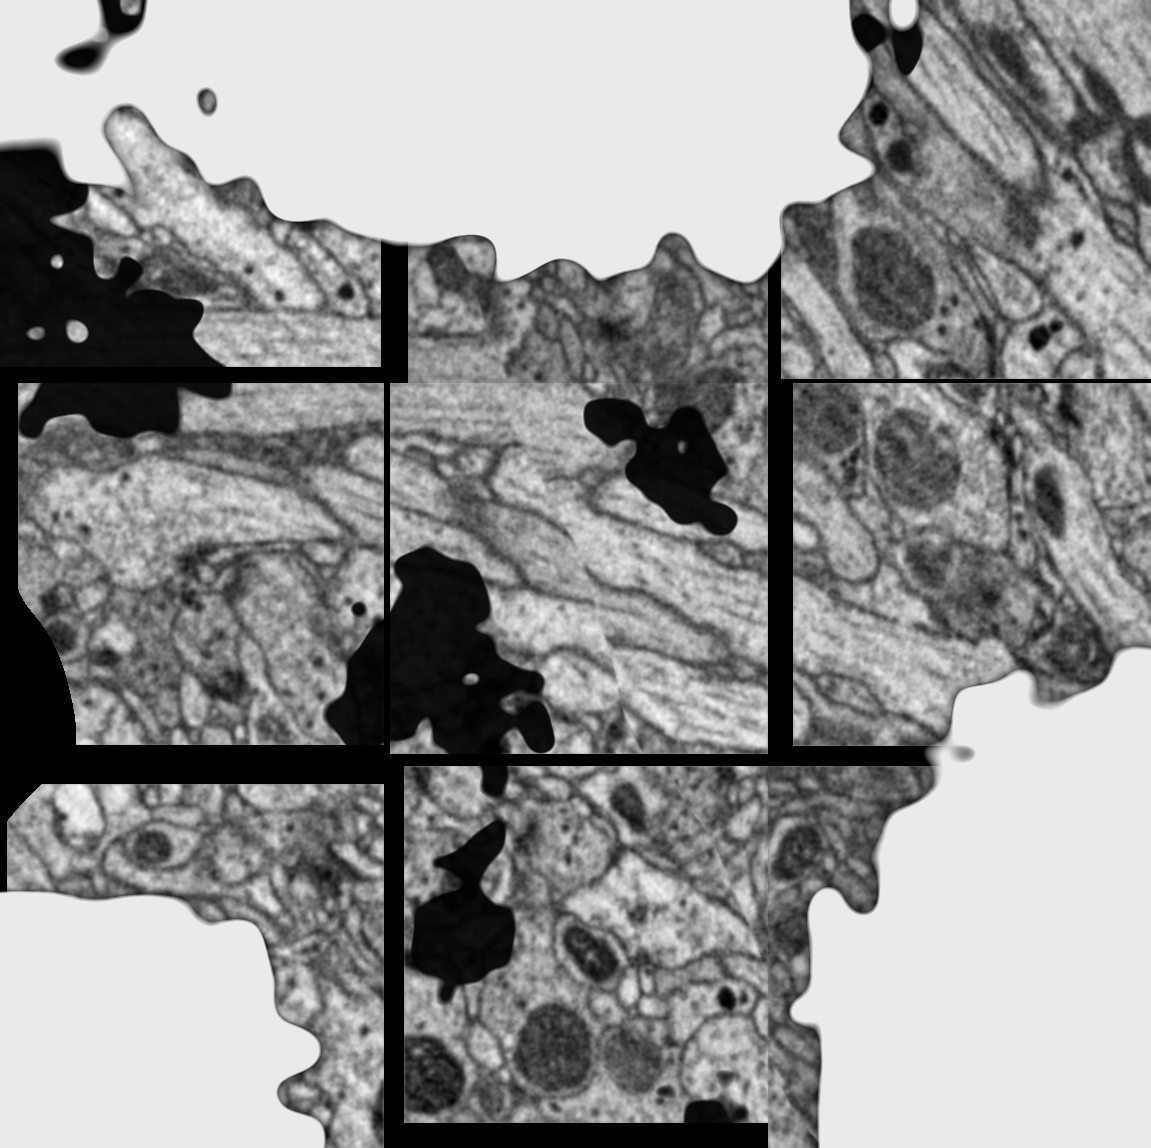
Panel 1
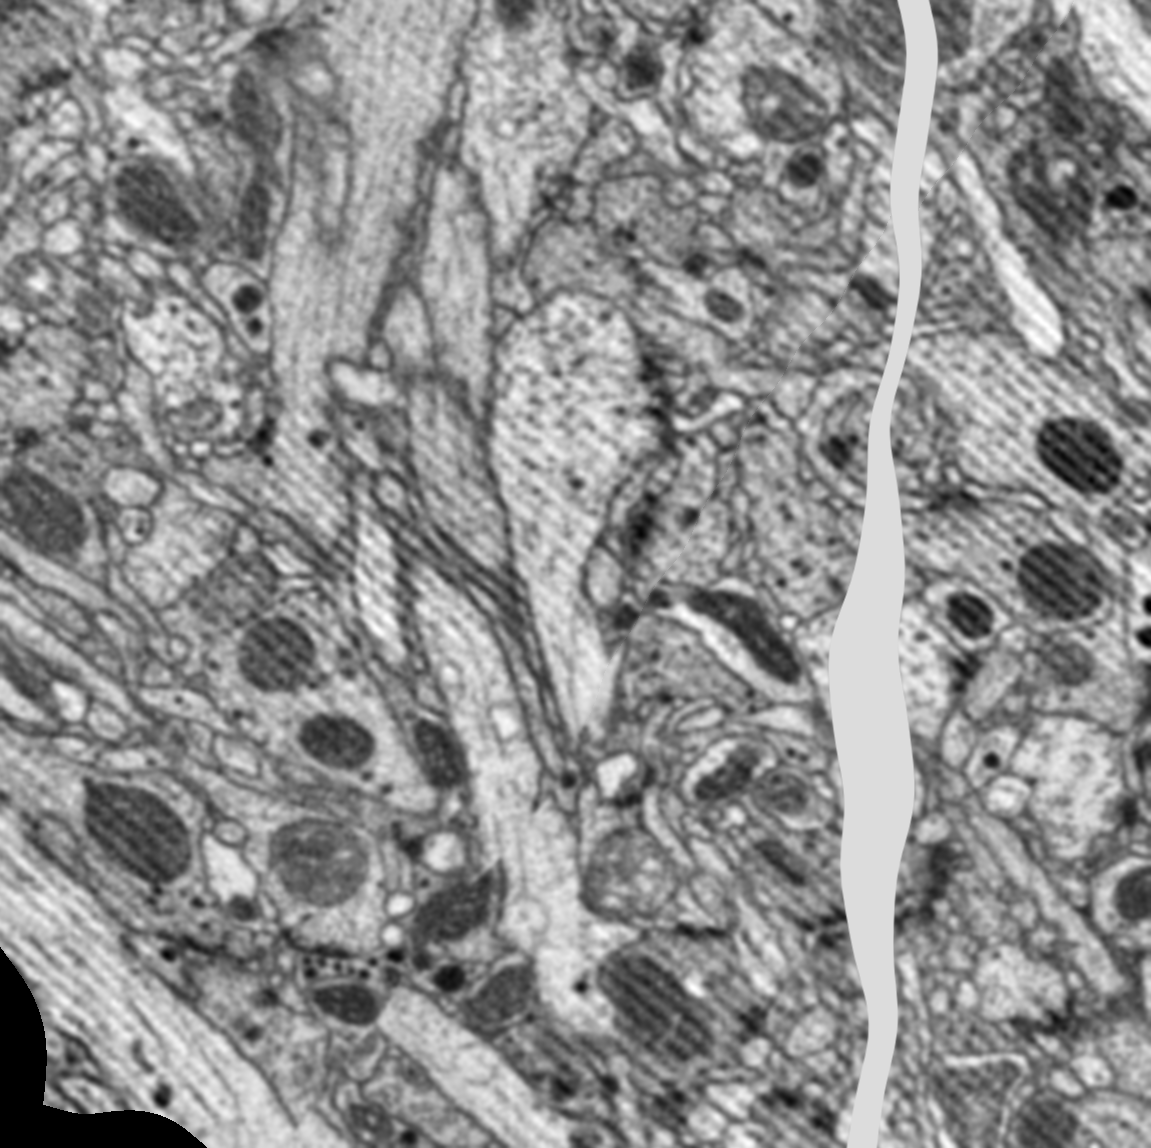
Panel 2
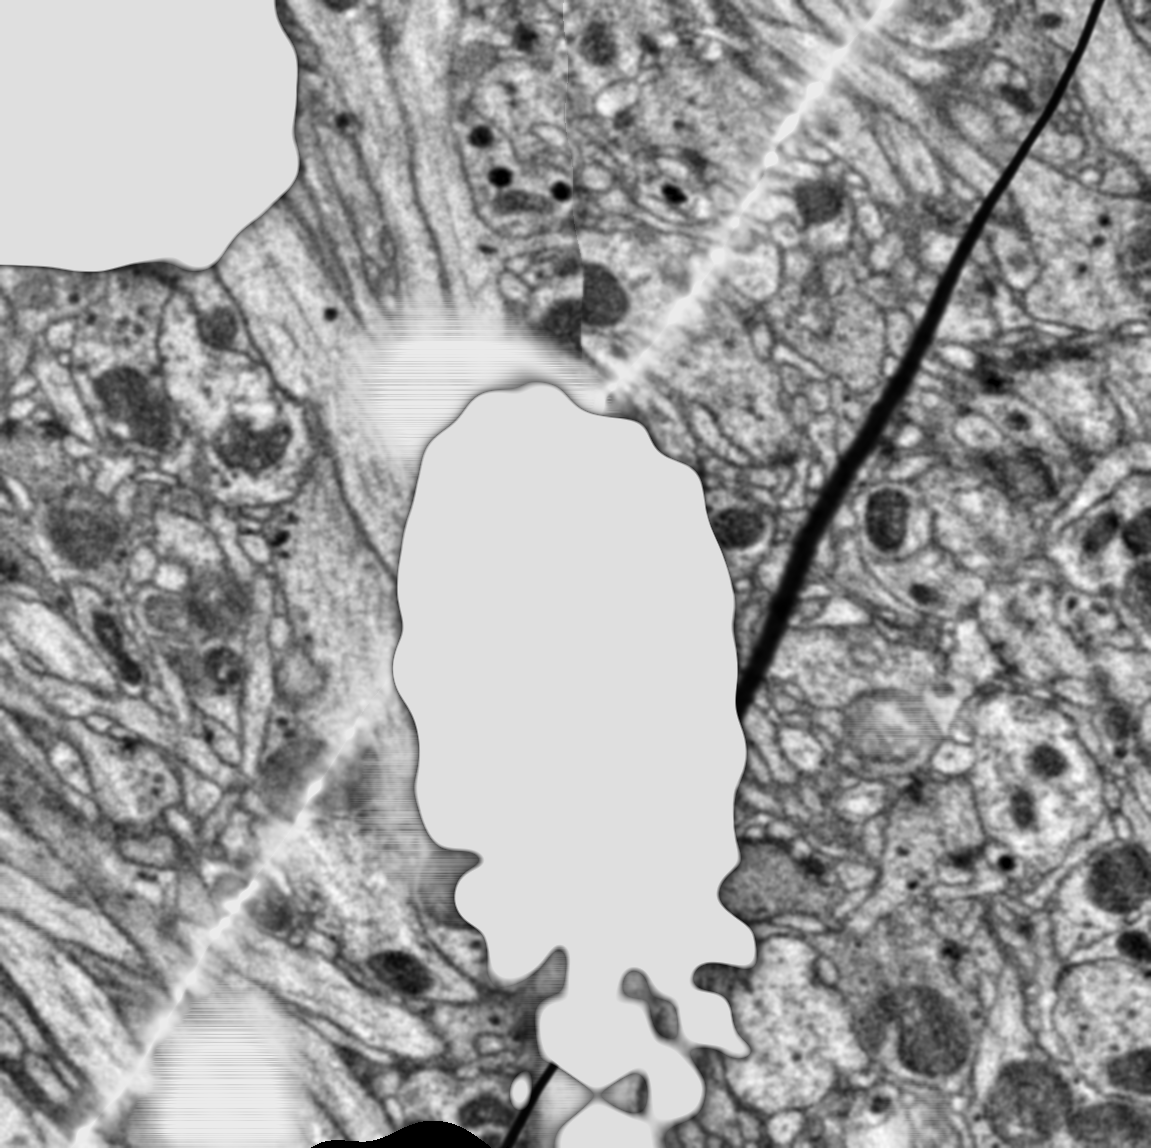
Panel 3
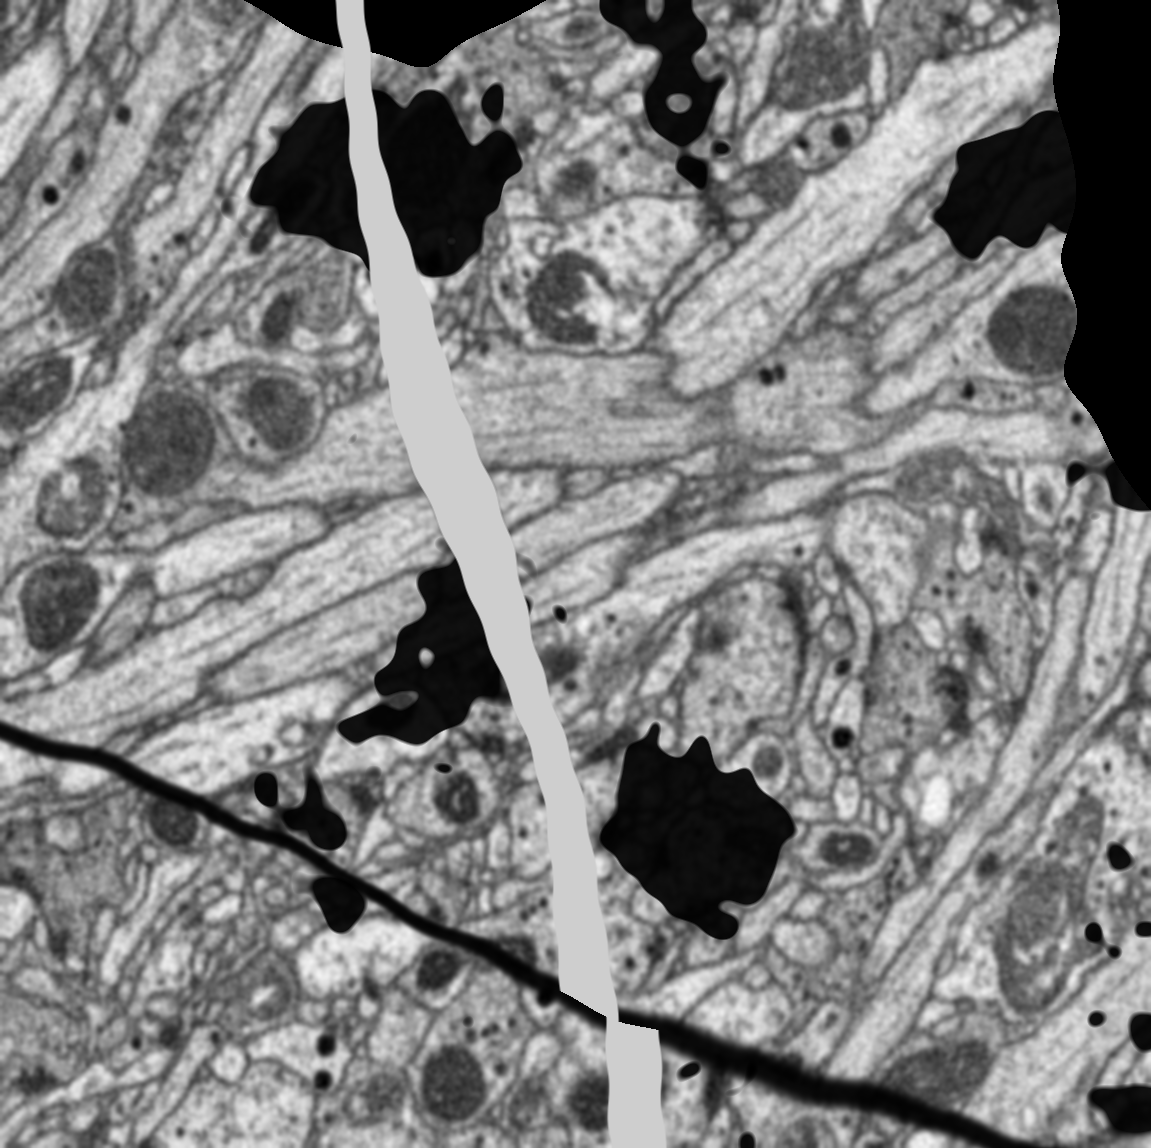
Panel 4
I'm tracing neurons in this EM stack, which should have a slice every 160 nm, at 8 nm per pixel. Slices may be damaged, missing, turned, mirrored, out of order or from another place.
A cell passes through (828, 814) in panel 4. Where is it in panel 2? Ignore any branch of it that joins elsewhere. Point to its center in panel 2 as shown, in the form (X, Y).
(759, 93)

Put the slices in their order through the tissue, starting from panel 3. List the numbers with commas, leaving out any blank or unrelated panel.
3, 4, 1, 2

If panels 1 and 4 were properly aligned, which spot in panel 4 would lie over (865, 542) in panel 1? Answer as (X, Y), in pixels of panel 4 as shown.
(125, 580)

